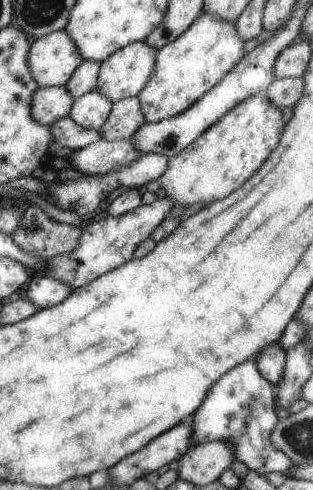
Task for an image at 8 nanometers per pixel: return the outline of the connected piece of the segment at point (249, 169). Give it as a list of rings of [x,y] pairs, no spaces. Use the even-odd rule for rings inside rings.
[[[267,92],[247,96],[184,150],[169,158],[167,169],[158,179],[159,184],[180,206],[190,207],[197,202],[211,204],[225,198],[249,180],[273,152],[285,128],[283,117],[282,109],[267,98]]]

